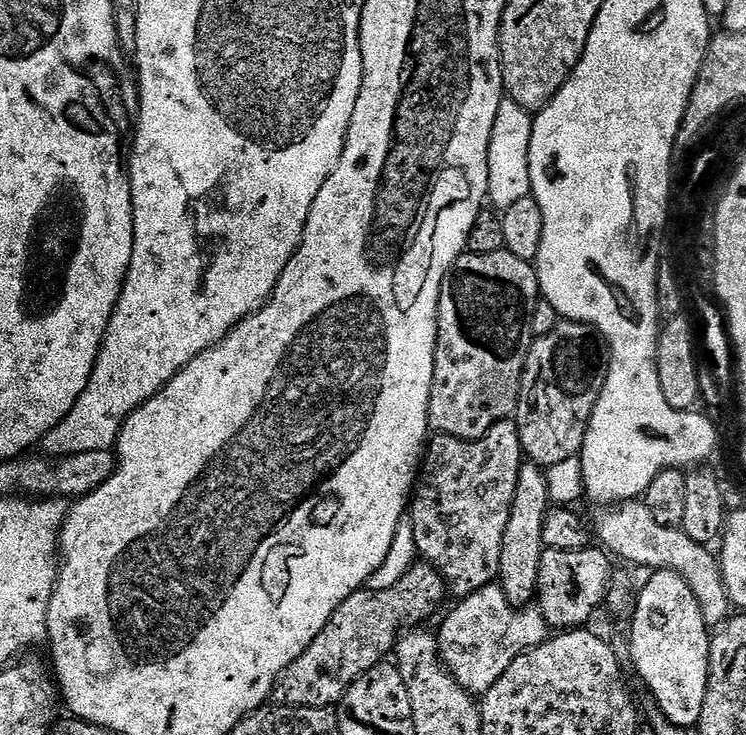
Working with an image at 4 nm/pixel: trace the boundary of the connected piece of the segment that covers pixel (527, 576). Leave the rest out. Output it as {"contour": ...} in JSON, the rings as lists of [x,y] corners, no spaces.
{"contour":[[[521,463],[518,490],[514,490],[514,502],[510,506],[510,522],[506,522],[506,535],[502,537],[502,562],[498,583],[508,601],[516,608],[529,607],[536,598],[538,566],[542,564],[545,550],[542,540],[543,522],[552,504],[544,474],[545,469],[536,464]]]}

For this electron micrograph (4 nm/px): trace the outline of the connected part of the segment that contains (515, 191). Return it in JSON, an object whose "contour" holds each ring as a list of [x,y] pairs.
{"contour":[[[505,100],[498,106],[498,115],[494,117],[494,134],[490,134],[490,178],[488,179],[487,203],[493,209],[505,210],[512,206],[514,202],[521,201],[522,198],[532,195],[532,183],[530,182],[530,134],[532,133],[533,113],[527,112],[518,102]]]}

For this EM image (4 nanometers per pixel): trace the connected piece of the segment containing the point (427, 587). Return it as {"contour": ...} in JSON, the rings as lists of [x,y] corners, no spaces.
{"contour":[[[417,562],[413,564],[411,570],[402,578],[402,582],[394,582],[390,590],[378,590],[370,592],[361,590],[350,594],[342,606],[326,622],[322,634],[310,642],[307,650],[284,671],[276,680],[272,688],[270,697],[271,703],[276,706],[291,706],[294,708],[327,708],[339,705],[340,700],[346,694],[349,686],[356,681],[359,676],[366,674],[375,664],[381,663],[384,656],[393,651],[397,640],[400,639],[405,630],[415,629],[423,620],[428,620],[440,608],[440,603],[446,597],[446,585],[440,573],[427,562]]]}

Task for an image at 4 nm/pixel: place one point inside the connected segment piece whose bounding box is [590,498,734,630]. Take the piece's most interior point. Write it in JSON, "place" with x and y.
{"place":[627,530]}

